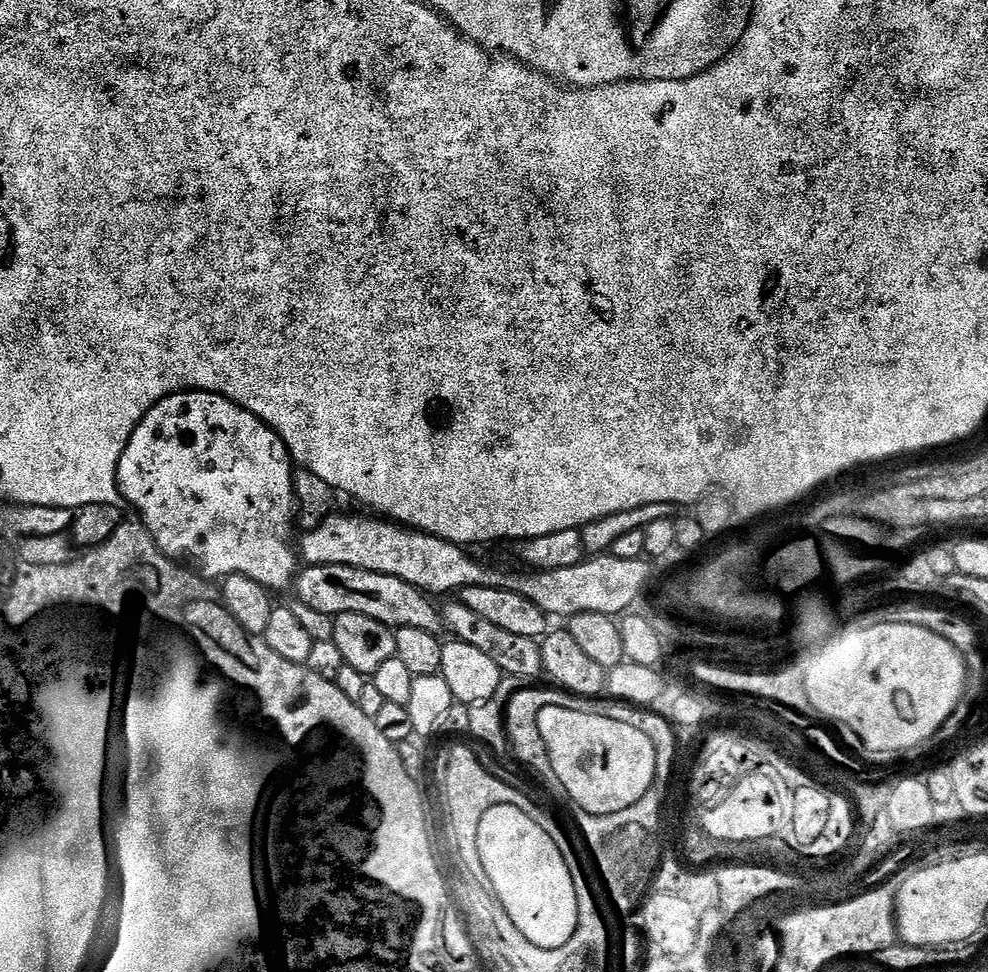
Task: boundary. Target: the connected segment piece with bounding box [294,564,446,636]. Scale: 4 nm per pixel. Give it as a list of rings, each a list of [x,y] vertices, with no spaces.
[[[313,564],[299,569],[294,581],[294,592],[312,612],[334,618],[343,612],[366,614],[390,629],[415,626],[430,634],[440,636],[445,631],[443,611],[431,604],[429,597],[420,589],[404,584],[402,578],[390,578],[386,574],[374,574],[350,566],[326,566]]]

